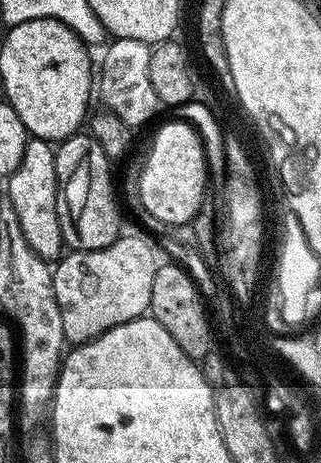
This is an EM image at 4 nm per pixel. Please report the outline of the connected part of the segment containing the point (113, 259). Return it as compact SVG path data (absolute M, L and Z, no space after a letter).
M126 236L113 241L105 250L72 251L72 256L69 257L70 255L68 255L58 265L60 268L54 269L55 296L57 306L60 307L64 338L68 345L88 344L91 340L104 336L111 328L121 326L130 320L140 319L150 309L151 295L153 294L153 274L157 267L155 252L145 241L138 240L135 236Z

